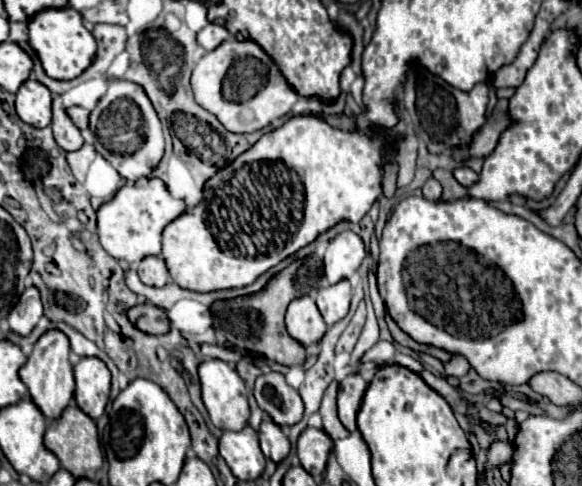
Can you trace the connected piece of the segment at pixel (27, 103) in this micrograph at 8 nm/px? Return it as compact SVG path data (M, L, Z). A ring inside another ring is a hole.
M25 80L17 90L17 116L35 126L43 128L51 124L51 92L37 80Z

